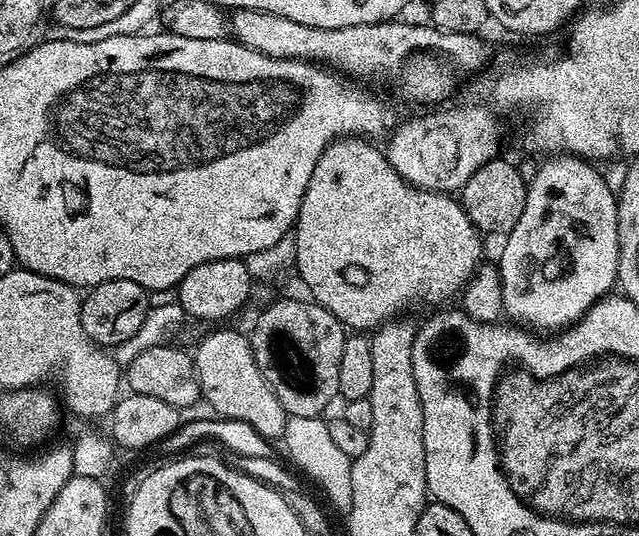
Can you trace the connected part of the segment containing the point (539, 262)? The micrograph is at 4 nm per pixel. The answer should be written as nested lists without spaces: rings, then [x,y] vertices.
[[[561,154],[548,157],[546,161],[535,175],[530,175],[525,212],[521,212],[517,228],[502,239],[503,251],[497,265],[503,297],[502,313],[512,323],[532,331],[558,332],[579,321],[594,302],[606,298],[616,285],[619,276],[617,196],[609,190],[602,173],[598,169],[595,171],[588,159]]]

